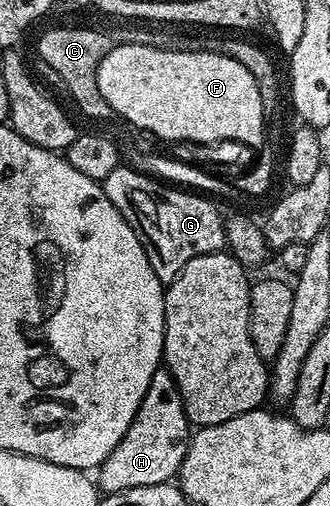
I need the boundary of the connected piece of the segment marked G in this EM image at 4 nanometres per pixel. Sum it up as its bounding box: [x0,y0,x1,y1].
[116,165,227,273]

